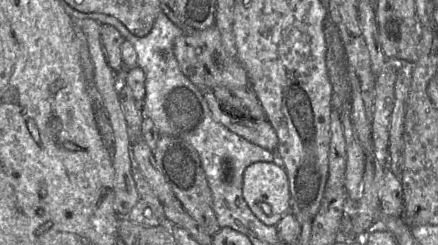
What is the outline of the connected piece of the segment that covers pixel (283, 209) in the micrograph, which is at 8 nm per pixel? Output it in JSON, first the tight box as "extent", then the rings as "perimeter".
{"extent":[242,162,290,226],"perimeter":[[[269,162],[248,166],[242,193],[254,215],[265,225],[276,226],[290,211],[290,185],[284,167]]]}

